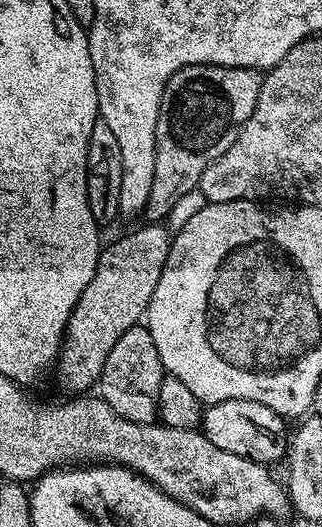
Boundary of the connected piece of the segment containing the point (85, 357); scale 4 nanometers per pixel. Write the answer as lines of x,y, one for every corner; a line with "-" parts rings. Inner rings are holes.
141,224
138,230
102,249
95,276
91,276
91,284
83,288
83,296
79,296
67,320
61,350
57,353
55,370
61,373
61,386
70,390
70,395
84,395
100,383
103,364
107,364
115,340
144,319
151,292
155,292
159,276
163,276
163,264
167,264
171,234
165,228
161,224

